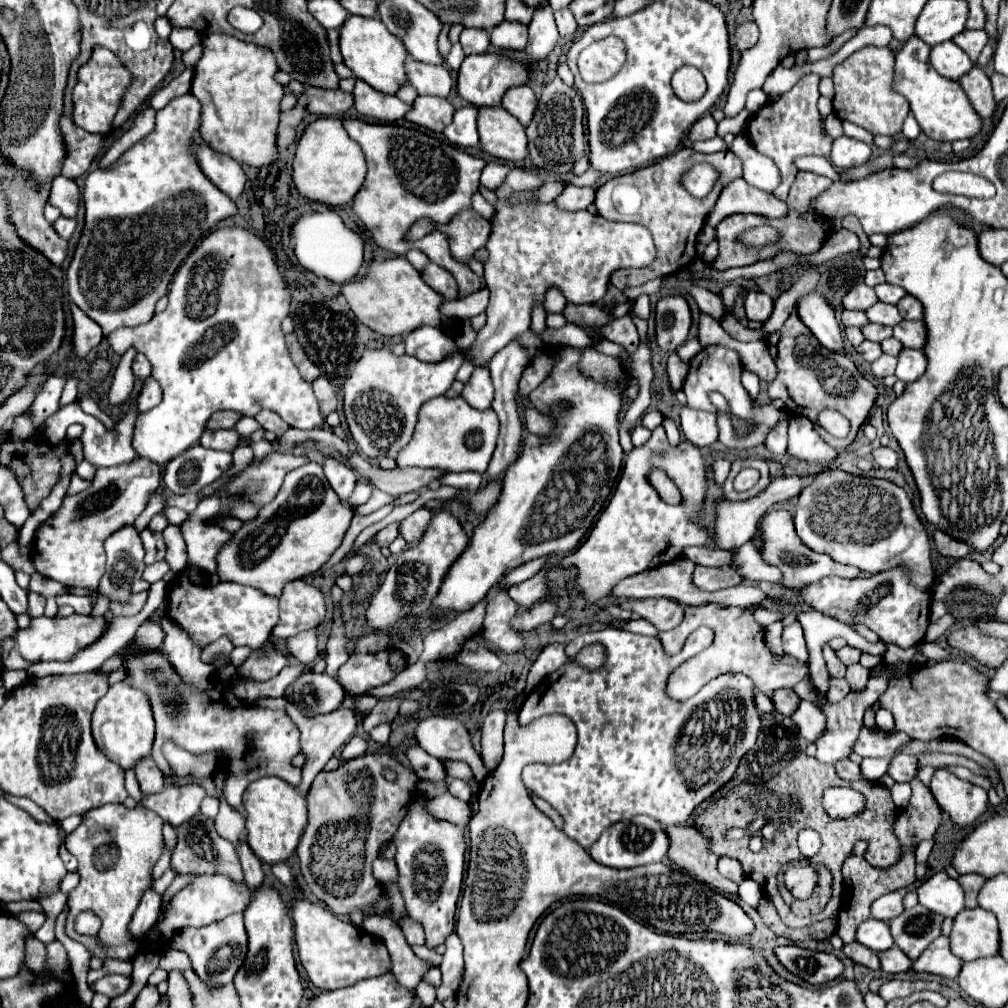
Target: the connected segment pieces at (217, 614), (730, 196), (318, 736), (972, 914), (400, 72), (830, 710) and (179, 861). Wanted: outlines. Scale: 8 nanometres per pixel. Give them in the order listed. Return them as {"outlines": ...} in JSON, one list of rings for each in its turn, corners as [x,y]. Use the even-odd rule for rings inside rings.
{"outlines":[[[[188,570],[176,578],[170,590],[168,616],[186,628],[190,638],[202,648],[220,636],[228,636],[234,646],[260,648],[270,638],[272,628],[278,622],[278,598],[270,598],[256,588],[232,582],[208,588],[204,586],[204,574],[200,570]]],[[[738,178],[722,190],[716,208],[712,210],[712,214],[708,214],[706,224],[716,228],[720,220],[732,214],[760,214],[764,218],[784,218],[788,214],[788,204],[778,200],[770,192],[748,186],[744,178]]],[[[284,697],[275,699],[261,698],[256,704],[264,708],[284,710],[287,714],[290,714],[290,718],[292,718],[292,720],[296,722],[296,726],[300,728],[300,746],[302,746],[302,752],[308,756],[308,762],[306,762],[304,768],[302,768],[302,784],[298,786],[298,790],[300,790],[302,796],[306,796],[306,792],[308,792],[308,788],[310,788],[314,776],[326,766],[326,762],[334,756],[334,752],[336,752],[340,746],[344,746],[344,744],[354,736],[354,730],[356,730],[356,724],[358,724],[358,712],[356,712],[356,710],[350,710],[350,708],[344,708],[344,712],[348,712],[348,714],[344,714],[342,708],[338,708],[338,710],[334,710],[334,712],[330,712],[330,714],[324,714],[324,716],[306,718],[306,716],[300,714],[300,710],[296,708],[295,704],[289,703]],[[350,712],[356,712],[356,714],[354,714],[354,724],[352,724],[352,714],[350,714]],[[310,768],[312,768],[314,772],[310,772]]],[[[980,906],[974,910],[966,908],[954,920],[950,934],[952,952],[964,962],[996,956],[1000,952],[998,936],[998,920],[992,912],[982,910]]],[[[350,16],[340,28],[340,50],[344,56],[344,64],[354,72],[354,76],[370,84],[374,90],[396,94],[398,88],[406,84],[404,62],[408,58],[408,50],[404,48],[400,38],[388,32],[380,18]]],[[[880,676],[880,678],[870,678],[870,682],[866,684],[864,690],[860,690],[860,692],[850,692],[850,694],[848,694],[842,702],[838,702],[838,704],[830,704],[830,702],[828,702],[828,704],[820,706],[822,712],[824,712],[826,718],[828,718],[826,732],[816,740],[816,748],[818,748],[816,758],[818,758],[820,762],[836,764],[838,760],[848,758],[848,756],[854,752],[852,746],[856,744],[856,738],[858,738],[860,730],[862,730],[862,716],[864,716],[866,708],[872,706],[872,704],[878,700],[878,696],[886,690],[886,686],[888,686],[886,678],[882,678],[882,676]]],[[[198,814],[196,818],[184,822],[180,828],[176,828],[176,832],[178,832],[178,844],[172,854],[172,870],[176,874],[196,874],[196,876],[224,874],[224,876],[232,878],[234,882],[244,882],[244,874],[240,870],[236,846],[232,842],[224,840],[222,836],[218,836],[218,832],[214,830],[212,818]]]]}

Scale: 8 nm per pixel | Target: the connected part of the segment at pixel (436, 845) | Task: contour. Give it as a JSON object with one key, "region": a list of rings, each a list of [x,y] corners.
{"region":[[[418,790],[392,842],[398,848],[394,860],[398,866],[398,886],[404,894],[408,916],[422,924],[426,932],[426,946],[436,948],[454,932],[454,912],[464,878],[466,838],[462,826],[432,816],[426,810],[426,800],[428,798],[424,792]]]}

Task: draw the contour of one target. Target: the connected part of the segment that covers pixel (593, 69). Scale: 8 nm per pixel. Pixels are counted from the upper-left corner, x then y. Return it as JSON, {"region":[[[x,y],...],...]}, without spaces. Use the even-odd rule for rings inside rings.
{"region":[[[609,36],[580,52],[578,68],[586,82],[606,82],[622,68],[624,60],[624,44],[615,36]]]}

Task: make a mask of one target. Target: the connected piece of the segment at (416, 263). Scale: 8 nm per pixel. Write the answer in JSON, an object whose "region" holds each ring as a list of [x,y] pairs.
{"region":[[[410,250],[408,254],[406,254],[406,258],[408,258],[408,262],[416,268],[416,270],[422,270],[430,260],[428,260],[428,256],[424,254],[424,252],[420,252],[420,250]]]}

